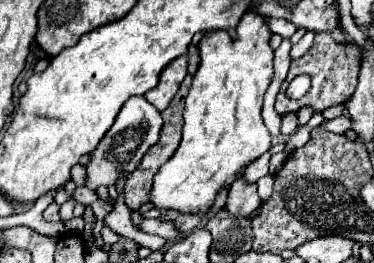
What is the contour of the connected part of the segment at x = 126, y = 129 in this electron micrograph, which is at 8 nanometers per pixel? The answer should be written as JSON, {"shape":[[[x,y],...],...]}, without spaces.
{"shape":[[[132,98],[124,108],[120,110],[120,116],[116,118],[112,128],[100,140],[96,146],[96,152],[90,152],[90,162],[86,164],[86,188],[96,190],[98,186],[114,186],[118,176],[130,176],[148,148],[160,140],[160,128],[162,128],[162,116],[160,112],[144,98]]]}

